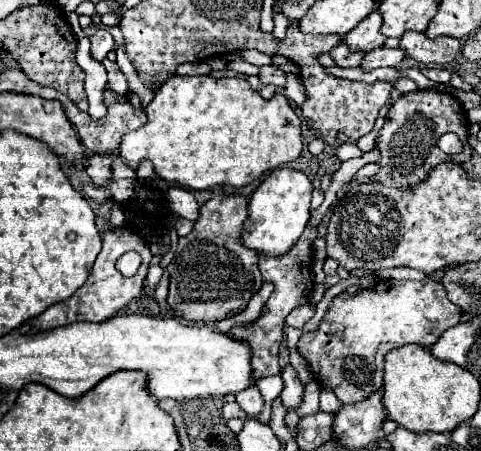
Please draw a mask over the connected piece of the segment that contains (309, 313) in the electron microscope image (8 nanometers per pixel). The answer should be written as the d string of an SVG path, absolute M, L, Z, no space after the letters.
M304 304L304 306L298 306L294 308L288 318L286 318L286 326L294 326L294 328L304 328L306 322L310 322L310 318L314 316L316 312L316 306L314 304Z

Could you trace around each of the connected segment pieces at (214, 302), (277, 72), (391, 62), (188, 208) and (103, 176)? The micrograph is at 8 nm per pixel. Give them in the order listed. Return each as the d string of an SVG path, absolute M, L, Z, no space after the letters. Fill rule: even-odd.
M216 194L212 196L202 208L200 216L194 222L194 228L188 236L178 238L172 262L168 264L170 274L170 292L168 292L168 304L176 312L178 318L184 318L186 322L216 322L228 316L234 316L236 312L242 312L252 298L260 290L262 276L258 272L258 252L252 248L246 248L240 242L244 220L248 218L248 196L244 194Z
M260 66L260 80L264 84L274 84L282 88L286 84L286 72L276 66Z
M380 46L380 48L374 48L372 52L368 52L364 56L364 62L362 62L360 68L364 72L370 72L370 70L380 68L380 66L400 66L404 58L406 58L406 52L400 46L398 48Z
M172 186L168 190L168 208L172 212L176 212L178 216L188 218L192 222L198 216L198 202L196 202L194 194L182 186Z
M94 154L86 160L86 172L92 178L92 182L100 188L108 186L112 180L112 160L106 154Z

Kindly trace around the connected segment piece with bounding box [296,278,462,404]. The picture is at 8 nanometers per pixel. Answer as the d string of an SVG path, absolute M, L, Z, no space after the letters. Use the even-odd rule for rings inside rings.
M432 278L424 282L382 280L354 296L338 294L318 330L304 332L296 348L308 360L316 380L334 390L340 402L352 404L382 388L386 352L404 344L430 348L442 332L454 328L460 320L462 312L448 300L442 282Z

